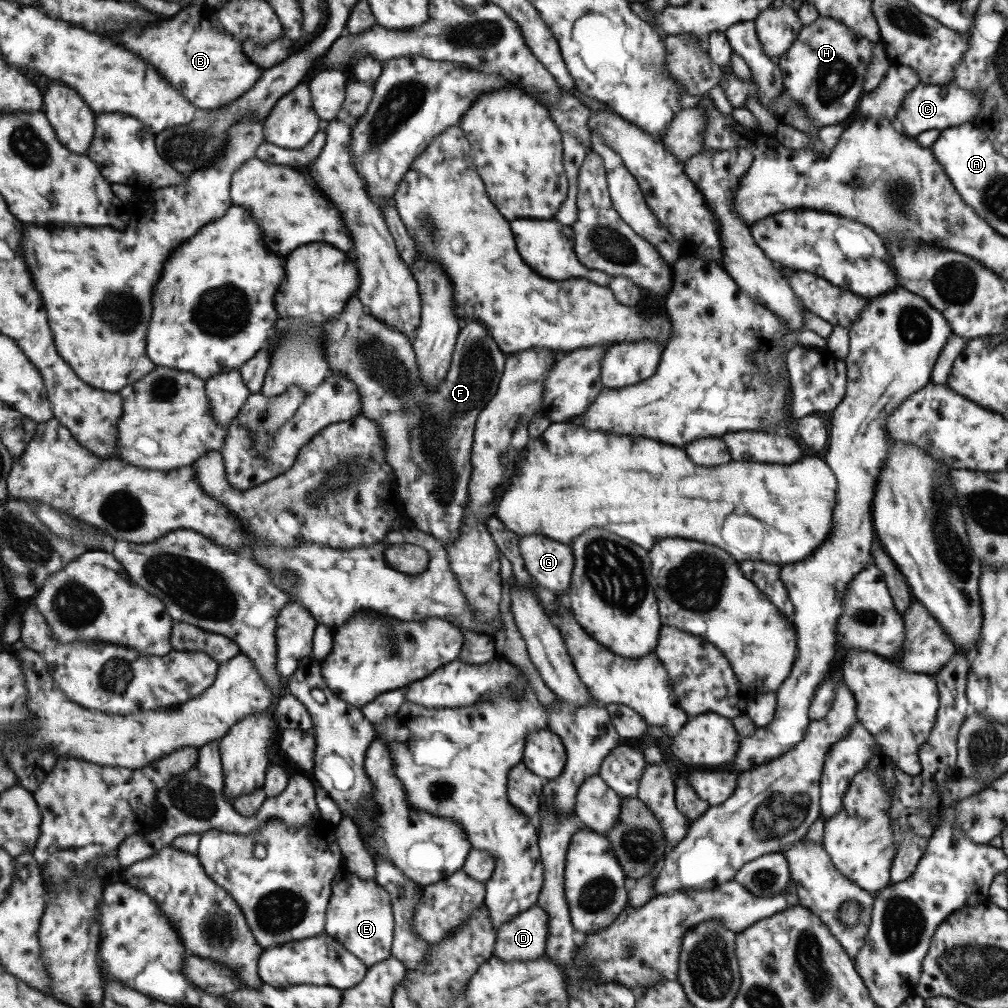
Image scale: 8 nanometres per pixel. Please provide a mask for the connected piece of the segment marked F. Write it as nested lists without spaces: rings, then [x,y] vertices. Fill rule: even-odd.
[[[353,293],[349,297],[349,302],[347,302],[343,311],[335,318],[335,320],[324,324],[324,334],[322,335],[324,336],[324,354],[328,359],[328,374],[341,374],[341,376],[345,376],[349,382],[353,382],[353,386],[355,386],[360,393],[361,415],[365,418],[374,420],[380,426],[380,431],[384,438],[385,458],[394,470],[394,478],[399,487],[397,490],[397,504],[401,506],[404,515],[411,519],[417,530],[430,534],[446,549],[448,544],[453,542],[454,538],[458,537],[460,526],[462,525],[461,519],[463,519],[463,512],[466,507],[468,493],[466,487],[468,486],[468,480],[470,477],[470,448],[472,445],[472,436],[477,414],[479,414],[480,410],[485,408],[489,399],[496,393],[504,369],[505,354],[499,350],[495,341],[489,336],[485,327],[477,321],[477,319],[469,319],[469,321],[460,327],[458,335],[456,336],[456,343],[454,344],[454,349],[450,356],[450,365],[447,373],[445,373],[445,377],[443,377],[443,381],[441,381],[435,389],[425,389],[420,381],[419,370],[414,359],[412,345],[407,341],[405,335],[399,331],[393,330],[393,328],[388,327],[387,325],[381,324],[375,316],[370,315],[366,309],[364,309],[363,304],[361,304],[357,298],[358,296]]]

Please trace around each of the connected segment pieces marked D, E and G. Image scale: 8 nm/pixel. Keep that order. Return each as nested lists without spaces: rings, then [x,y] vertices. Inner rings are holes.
[[[534,904],[496,930],[492,956],[517,962],[539,958],[544,956],[546,936],[546,912]]]
[[[343,870],[333,882],[333,898],[328,898],[329,922],[324,922],[324,933],[343,943],[366,967],[390,956],[394,918],[390,896],[373,880],[364,880]]]
[[[540,534],[519,537],[520,555],[535,584],[547,588],[554,596],[566,594],[574,565],[569,545]]]

